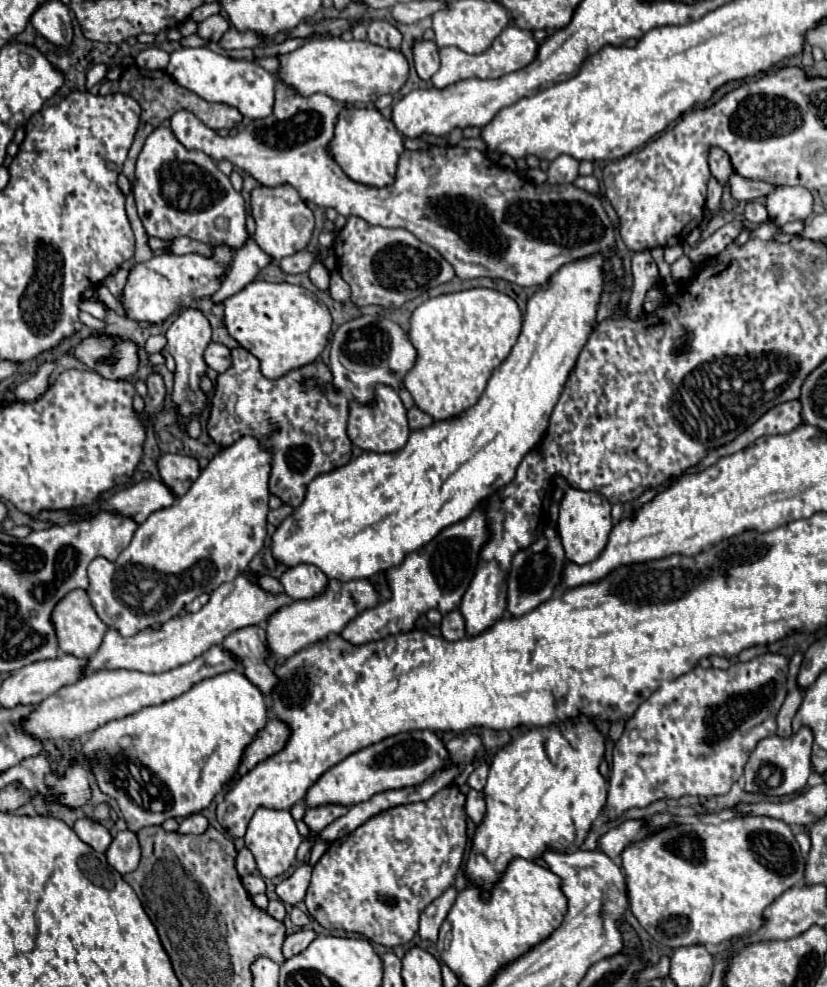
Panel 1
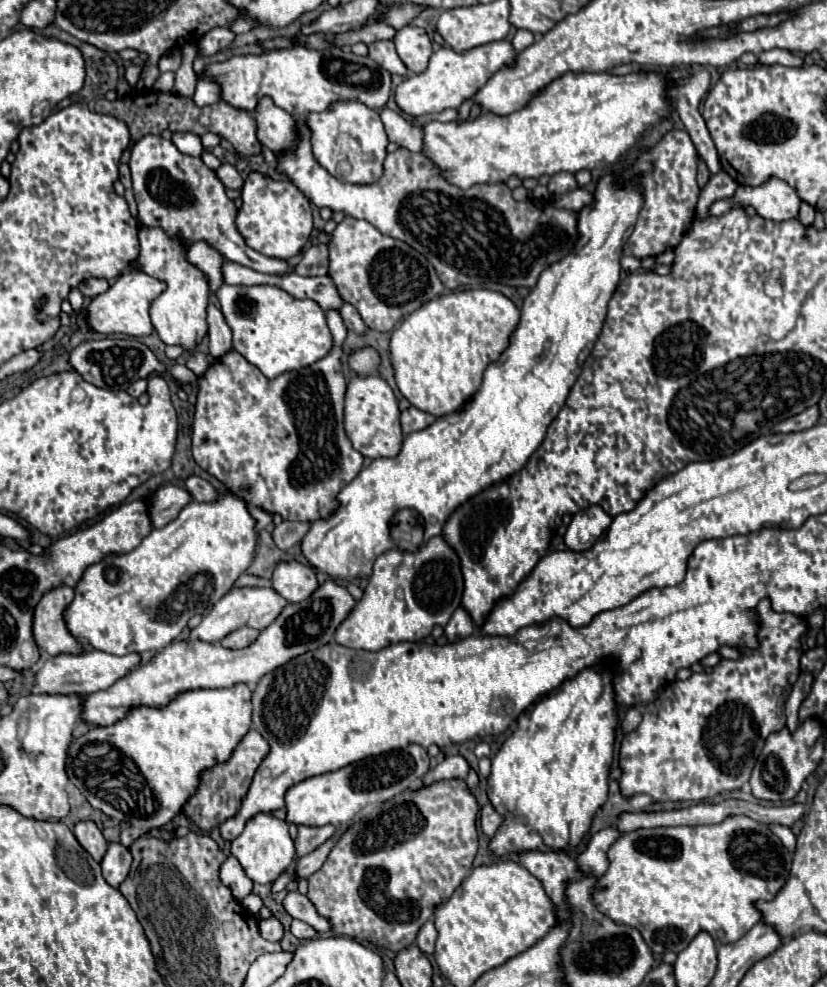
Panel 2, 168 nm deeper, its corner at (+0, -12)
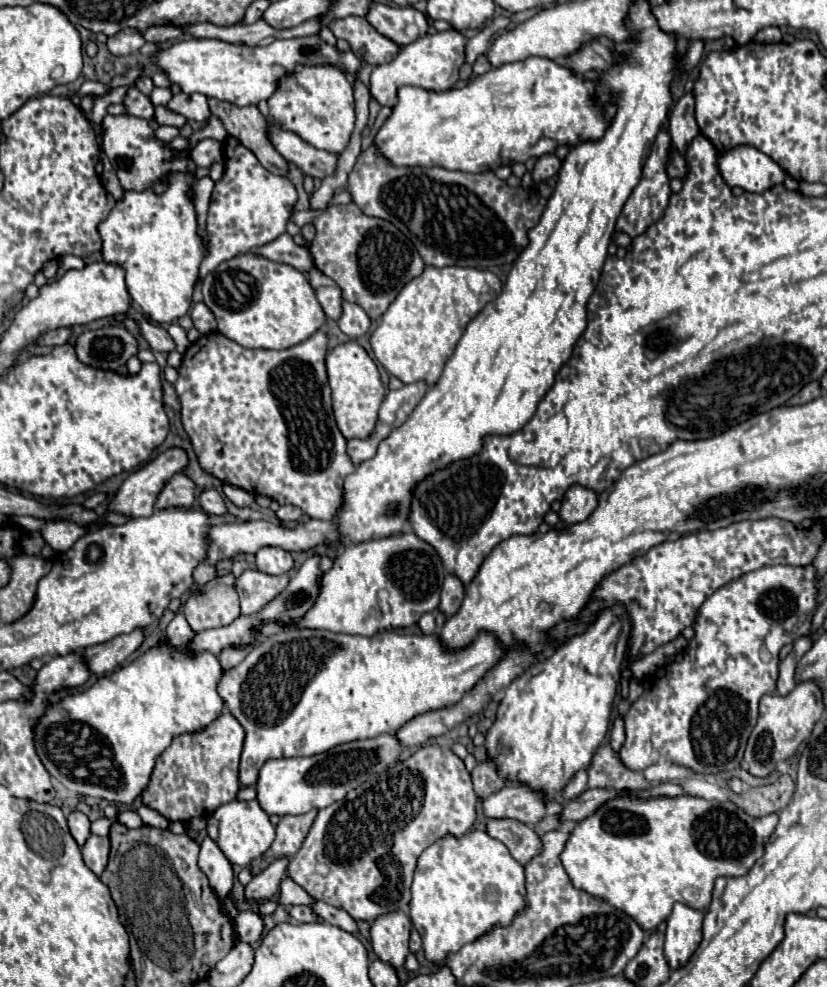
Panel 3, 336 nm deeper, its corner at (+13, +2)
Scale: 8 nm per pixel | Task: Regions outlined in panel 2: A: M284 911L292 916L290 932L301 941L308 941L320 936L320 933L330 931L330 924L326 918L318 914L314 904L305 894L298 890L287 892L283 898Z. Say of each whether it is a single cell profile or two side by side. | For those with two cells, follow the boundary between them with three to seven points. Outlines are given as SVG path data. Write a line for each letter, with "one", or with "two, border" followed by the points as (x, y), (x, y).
A: two, border (293, 919), (297, 918), (305, 921), (319, 934)

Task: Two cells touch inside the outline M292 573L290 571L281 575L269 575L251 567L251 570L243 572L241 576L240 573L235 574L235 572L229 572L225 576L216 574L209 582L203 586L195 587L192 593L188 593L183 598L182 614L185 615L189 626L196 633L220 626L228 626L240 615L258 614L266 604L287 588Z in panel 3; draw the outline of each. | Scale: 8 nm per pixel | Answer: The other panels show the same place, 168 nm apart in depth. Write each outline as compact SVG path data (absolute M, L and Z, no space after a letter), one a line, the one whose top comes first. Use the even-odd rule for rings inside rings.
M256 568L237 574L236 587L240 599L240 615L258 614L263 607L287 588L292 571L281 575L269 575Z
M229 572L225 576L216 574L209 582L206 582L203 586L195 587L192 593L188 593L183 598L182 614L185 615L194 632L198 633L211 628L228 626L240 616L240 599L236 587L236 577L235 572Z

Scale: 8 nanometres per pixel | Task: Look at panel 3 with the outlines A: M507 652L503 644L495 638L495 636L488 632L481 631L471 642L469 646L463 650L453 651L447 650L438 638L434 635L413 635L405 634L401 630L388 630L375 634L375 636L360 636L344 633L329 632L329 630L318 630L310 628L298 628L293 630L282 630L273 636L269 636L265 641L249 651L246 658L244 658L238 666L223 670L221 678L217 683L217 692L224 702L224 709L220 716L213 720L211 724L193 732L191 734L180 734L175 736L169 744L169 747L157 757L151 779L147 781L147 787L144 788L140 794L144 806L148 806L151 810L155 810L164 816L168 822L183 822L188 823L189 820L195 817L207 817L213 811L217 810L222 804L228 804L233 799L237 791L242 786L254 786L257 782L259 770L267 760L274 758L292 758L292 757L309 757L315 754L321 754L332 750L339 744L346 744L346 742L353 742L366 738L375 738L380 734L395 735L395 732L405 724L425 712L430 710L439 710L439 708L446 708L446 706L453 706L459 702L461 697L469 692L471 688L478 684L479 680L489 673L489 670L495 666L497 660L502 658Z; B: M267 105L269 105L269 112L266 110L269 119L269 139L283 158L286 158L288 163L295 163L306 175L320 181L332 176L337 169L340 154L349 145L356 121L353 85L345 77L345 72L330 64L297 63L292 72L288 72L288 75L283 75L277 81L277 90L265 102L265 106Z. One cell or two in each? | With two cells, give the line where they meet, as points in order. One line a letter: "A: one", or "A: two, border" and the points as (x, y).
A: two, border (224, 709), (236, 719), (244, 731), (238, 766), (238, 782), (241, 786)
B: two, border (269, 120), (281, 128), (296, 133), (318, 149), (339, 154)

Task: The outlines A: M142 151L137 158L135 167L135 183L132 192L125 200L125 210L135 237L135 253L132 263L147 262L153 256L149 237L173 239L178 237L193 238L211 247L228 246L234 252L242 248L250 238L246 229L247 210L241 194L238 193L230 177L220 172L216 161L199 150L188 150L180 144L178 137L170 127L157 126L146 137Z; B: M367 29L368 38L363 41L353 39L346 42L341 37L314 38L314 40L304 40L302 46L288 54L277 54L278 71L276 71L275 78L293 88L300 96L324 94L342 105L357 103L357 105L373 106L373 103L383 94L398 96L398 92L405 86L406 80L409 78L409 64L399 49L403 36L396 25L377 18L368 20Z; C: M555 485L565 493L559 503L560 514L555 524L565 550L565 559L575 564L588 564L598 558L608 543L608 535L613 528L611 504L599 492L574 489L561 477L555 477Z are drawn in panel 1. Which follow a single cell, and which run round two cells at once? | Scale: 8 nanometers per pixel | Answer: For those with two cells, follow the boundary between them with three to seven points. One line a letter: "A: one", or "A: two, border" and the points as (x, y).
A: two, border (132, 192), (139, 220), (149, 236)
B: two, border (366, 39), (387, 48), (398, 49)
C: one

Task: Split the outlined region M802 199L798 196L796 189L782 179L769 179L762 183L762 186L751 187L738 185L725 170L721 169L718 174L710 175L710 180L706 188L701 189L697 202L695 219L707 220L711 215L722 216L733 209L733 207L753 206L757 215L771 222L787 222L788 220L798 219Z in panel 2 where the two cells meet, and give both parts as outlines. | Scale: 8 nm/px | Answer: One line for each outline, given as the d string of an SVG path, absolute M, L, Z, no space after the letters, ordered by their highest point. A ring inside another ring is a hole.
M723 169L718 174L710 175L708 185L701 189L695 219L707 220L711 218L710 207L712 204L717 200L733 198L738 187L738 182L735 182Z
M769 179L762 186L739 185L733 198L717 200L710 207L710 214L722 216L733 207L753 206L757 215L771 222L787 222L798 219L802 199L796 189L782 179Z

